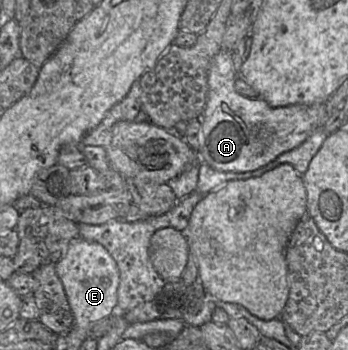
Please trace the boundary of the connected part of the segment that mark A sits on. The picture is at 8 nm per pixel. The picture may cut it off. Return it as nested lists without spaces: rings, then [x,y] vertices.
[[[221,49],[212,59],[208,73],[206,105],[201,116],[201,161],[224,172],[249,172],[272,162],[279,155],[300,146],[316,129],[322,129],[329,119],[326,103],[294,104],[272,107],[263,99],[251,99],[238,94],[234,88],[236,75],[231,51]]]

